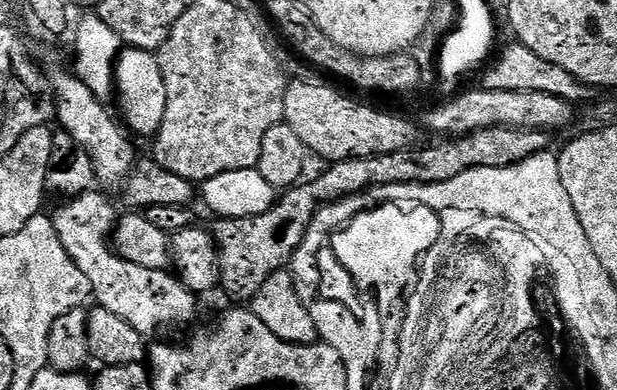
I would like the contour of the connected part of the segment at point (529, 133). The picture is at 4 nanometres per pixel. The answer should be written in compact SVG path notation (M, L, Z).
M492 126L484 130L476 130L470 136L451 136L449 138L434 138L431 144L406 148L402 152L393 152L372 158L352 158L351 160L335 160L329 165L327 172L319 174L315 180L307 179L299 182L293 188L285 189L280 199L264 214L256 214L248 218L235 220L215 219L212 227L214 243L218 246L218 278L221 291L235 296L235 301L250 302L254 295L264 286L264 282L274 272L283 271L290 264L294 251L304 242L306 231L314 215L322 205L344 199L346 196L364 193L366 189L380 184L435 184L448 182L460 174L473 168L507 168L516 166L520 162L531 159L536 154L547 151L550 145L549 131L537 128L524 130L523 128L509 128L508 126Z

